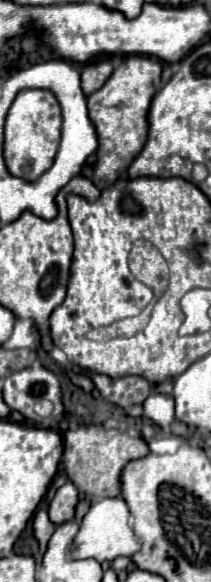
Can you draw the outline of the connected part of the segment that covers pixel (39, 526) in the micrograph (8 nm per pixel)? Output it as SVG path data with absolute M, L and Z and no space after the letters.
M38 510L38 512L36 512L36 516L34 516L34 538L36 538L38 546L40 546L38 564L40 564L40 560L42 560L44 552L46 552L46 544L48 544L50 536L54 534L54 528L56 528L56 526L50 522L48 512L46 512L46 510Z

